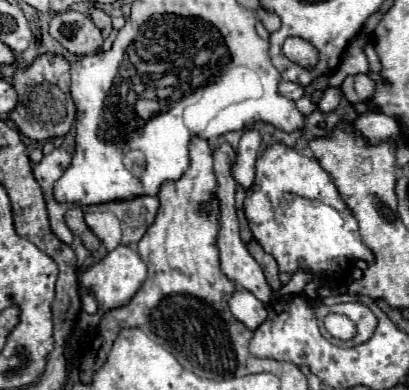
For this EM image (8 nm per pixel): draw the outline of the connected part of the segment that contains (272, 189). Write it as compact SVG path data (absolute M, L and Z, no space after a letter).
M280 142L268 146L262 156L256 160L256 180L250 190L246 190L244 212L250 222L250 230L260 246L272 254L280 266L280 272L296 272L296 270L312 270L322 272L328 278L342 278L350 268L352 260L372 262L372 250L362 242L358 232L358 222L348 210L348 206L340 200L338 190L332 178L320 168L318 160L306 154L296 152Z

